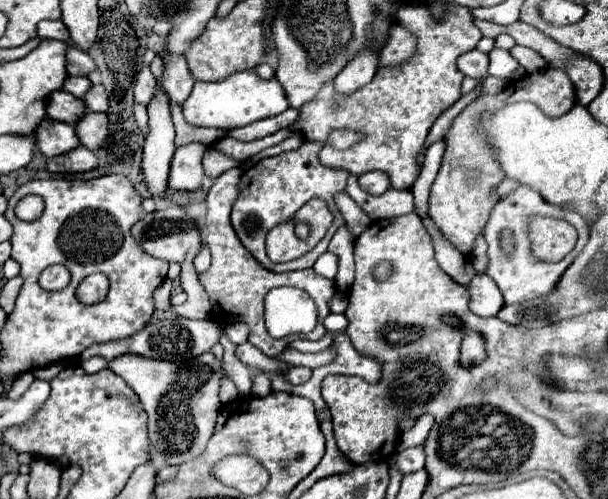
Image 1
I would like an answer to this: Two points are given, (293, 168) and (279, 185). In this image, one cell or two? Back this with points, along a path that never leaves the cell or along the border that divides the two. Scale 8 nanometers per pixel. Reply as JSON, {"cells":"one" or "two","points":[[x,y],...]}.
{"cells":"one","points":[[274,177]]}

